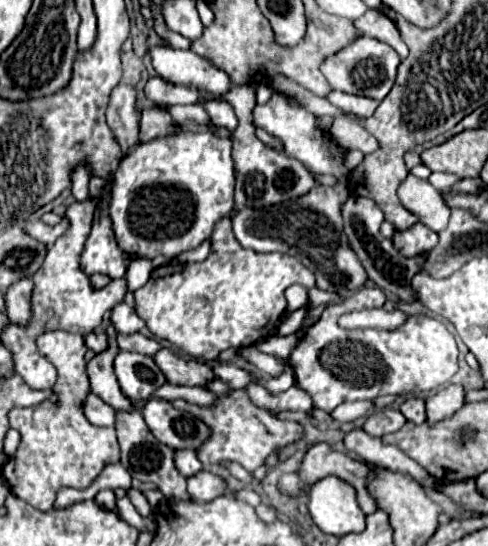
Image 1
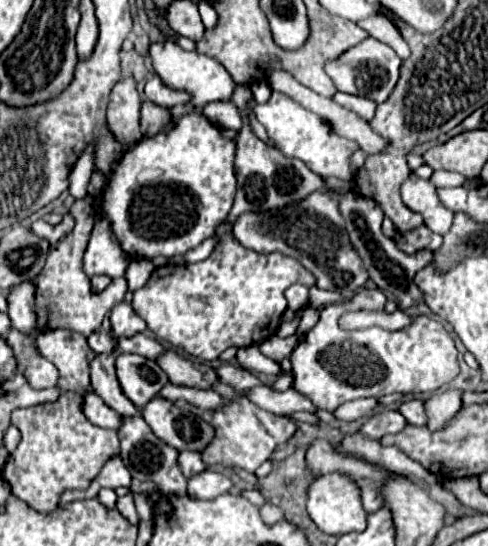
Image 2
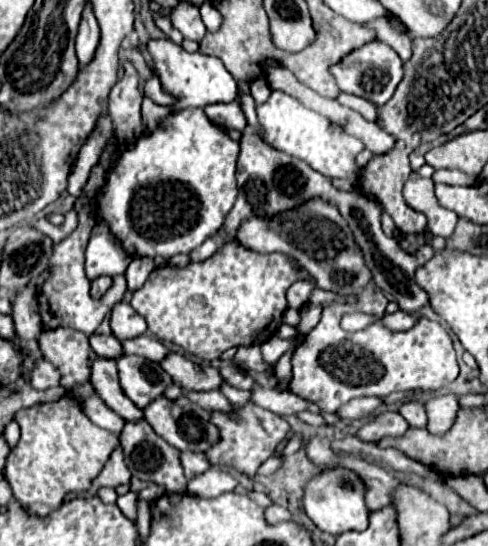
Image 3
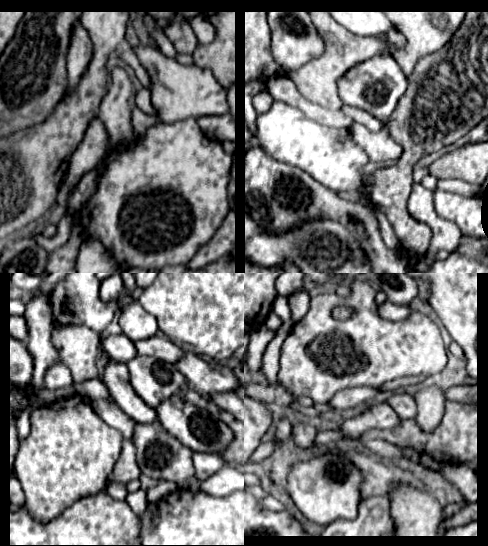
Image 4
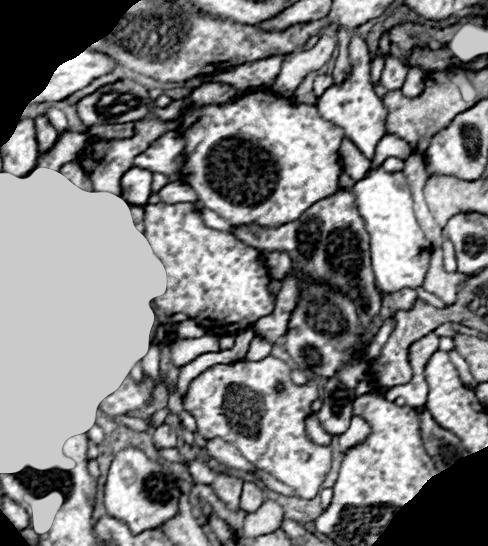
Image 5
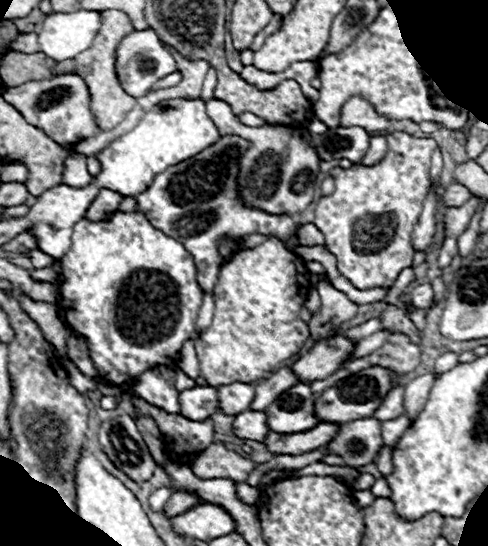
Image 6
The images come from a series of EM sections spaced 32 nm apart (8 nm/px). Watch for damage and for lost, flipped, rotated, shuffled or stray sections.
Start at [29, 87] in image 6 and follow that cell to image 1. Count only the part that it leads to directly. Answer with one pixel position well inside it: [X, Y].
[278, 0]

